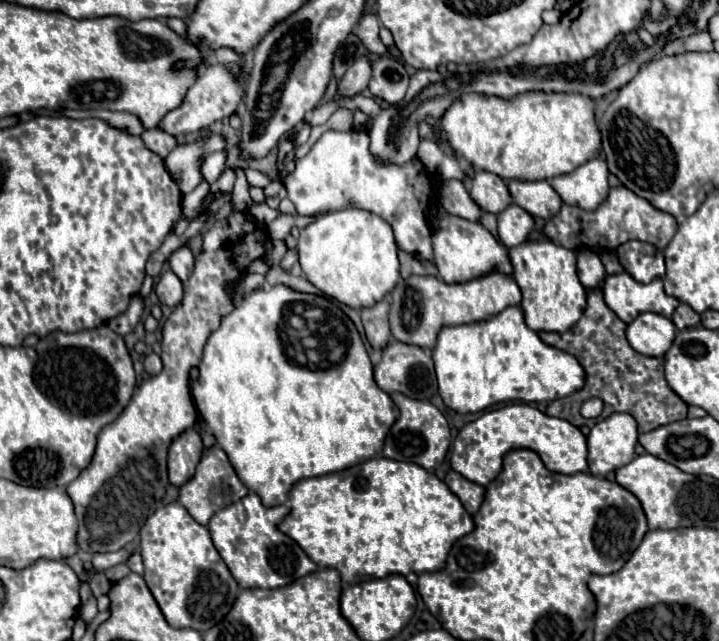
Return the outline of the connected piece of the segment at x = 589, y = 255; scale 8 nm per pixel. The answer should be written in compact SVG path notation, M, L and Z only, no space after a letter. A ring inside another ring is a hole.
M591 250L577 252L577 272L579 272L579 280L585 288L597 288L605 278L605 268L603 268L599 256Z

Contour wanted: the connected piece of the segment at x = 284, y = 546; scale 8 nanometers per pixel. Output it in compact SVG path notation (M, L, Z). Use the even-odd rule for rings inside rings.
M249 492L245 502L235 502L211 518L207 528L213 544L241 588L279 588L317 570L317 564L301 550L301 546L277 530L277 524L289 510L289 504L263 506L261 498L255 492Z

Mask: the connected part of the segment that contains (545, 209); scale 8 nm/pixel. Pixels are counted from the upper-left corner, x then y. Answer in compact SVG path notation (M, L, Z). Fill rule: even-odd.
M509 180L507 188L513 196L513 204L527 210L531 216L537 218L551 218L559 212L563 200L561 196L549 186L547 180L539 182L521 182L521 180Z

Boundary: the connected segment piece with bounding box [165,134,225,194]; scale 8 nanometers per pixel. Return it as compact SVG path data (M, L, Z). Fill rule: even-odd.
M217 134L211 136L207 142L195 142L189 146L177 146L167 158L165 166L171 172L173 180L179 184L179 190L183 194L189 194L197 184L201 184L201 174L199 174L199 156L217 152L225 148L225 140L219 138Z

